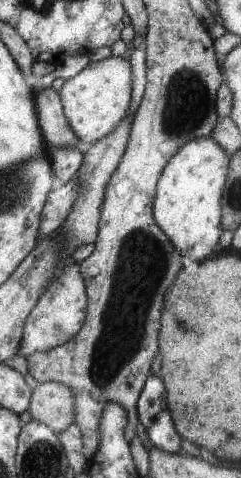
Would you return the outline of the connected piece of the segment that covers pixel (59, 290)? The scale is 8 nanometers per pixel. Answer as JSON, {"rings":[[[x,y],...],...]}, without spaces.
{"rings":[[[69,262],[60,275],[46,286],[34,310],[26,320],[25,336],[18,354],[23,358],[47,352],[71,340],[84,325],[87,316],[88,296],[79,265]]]}

